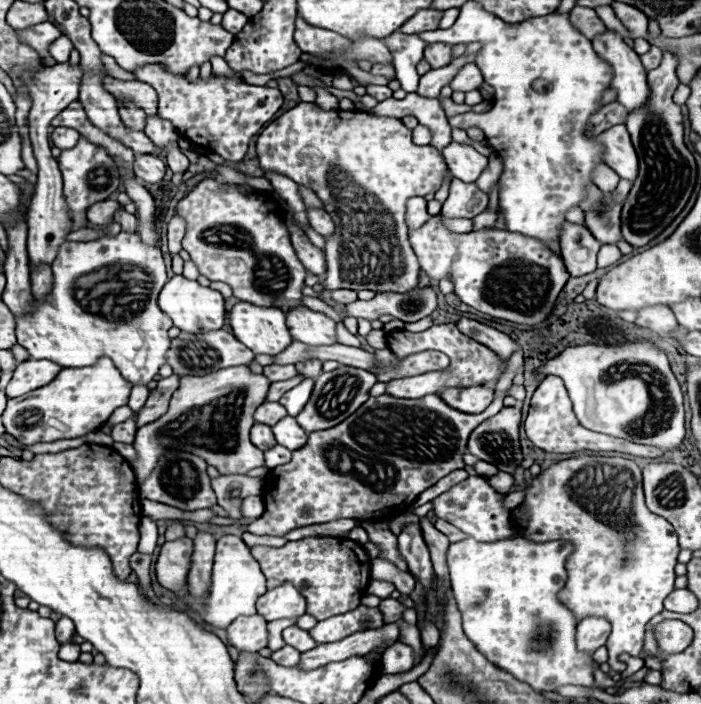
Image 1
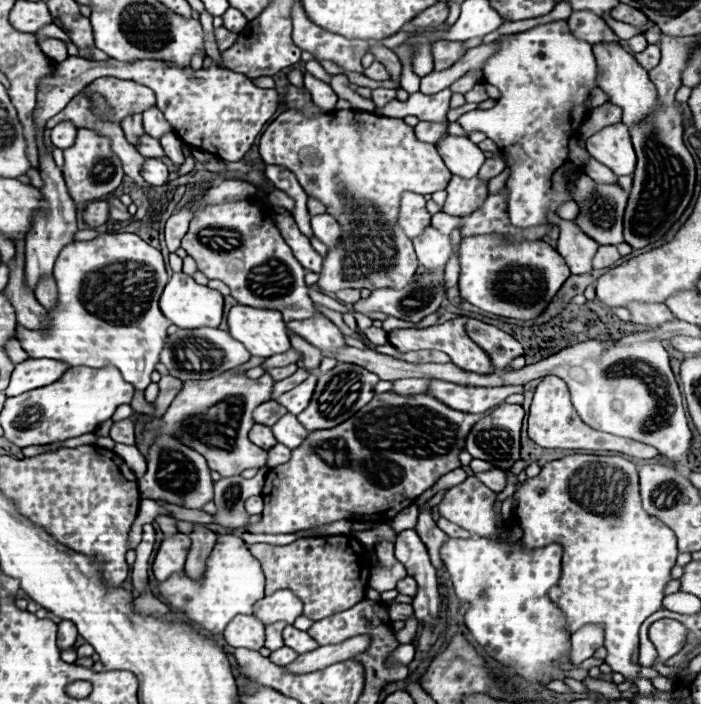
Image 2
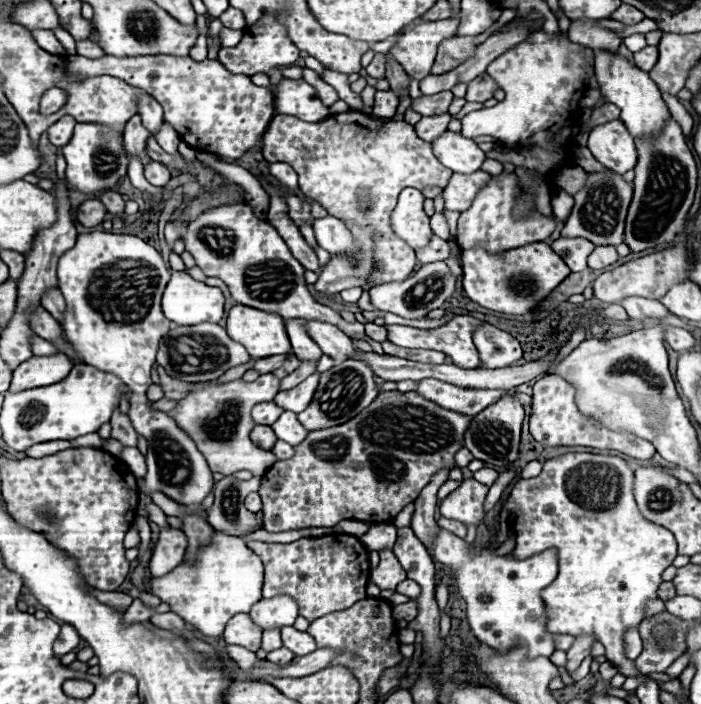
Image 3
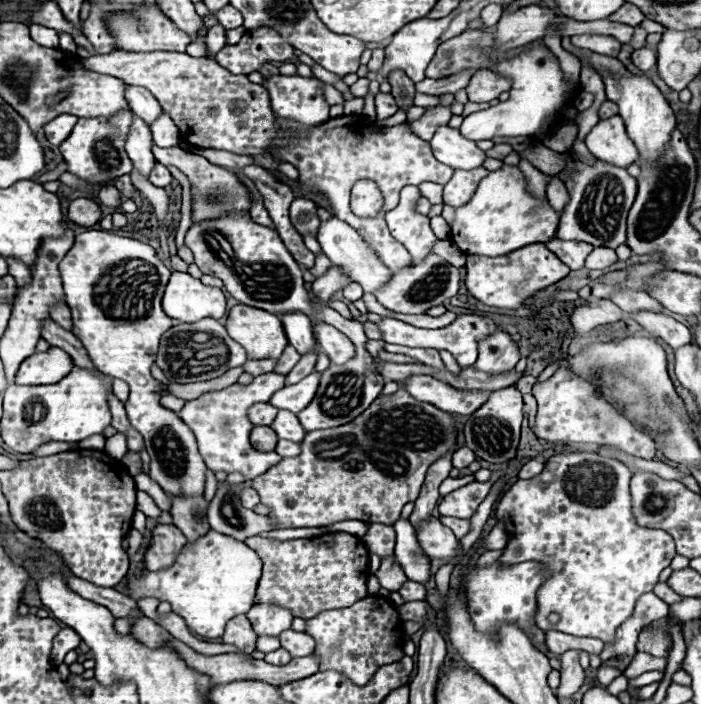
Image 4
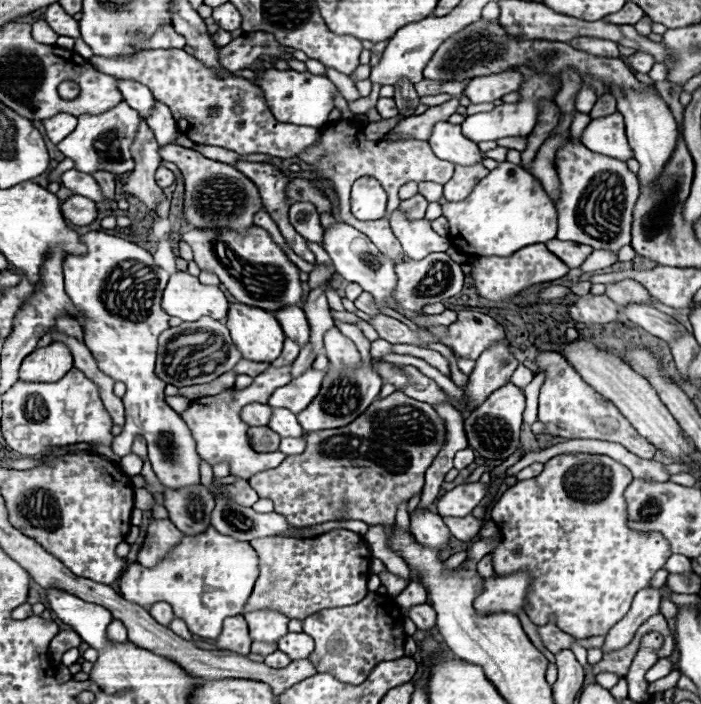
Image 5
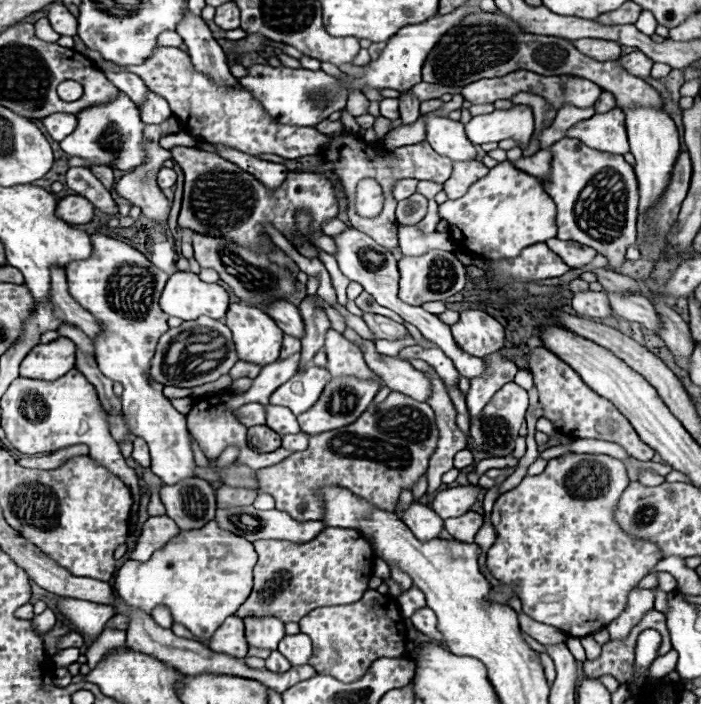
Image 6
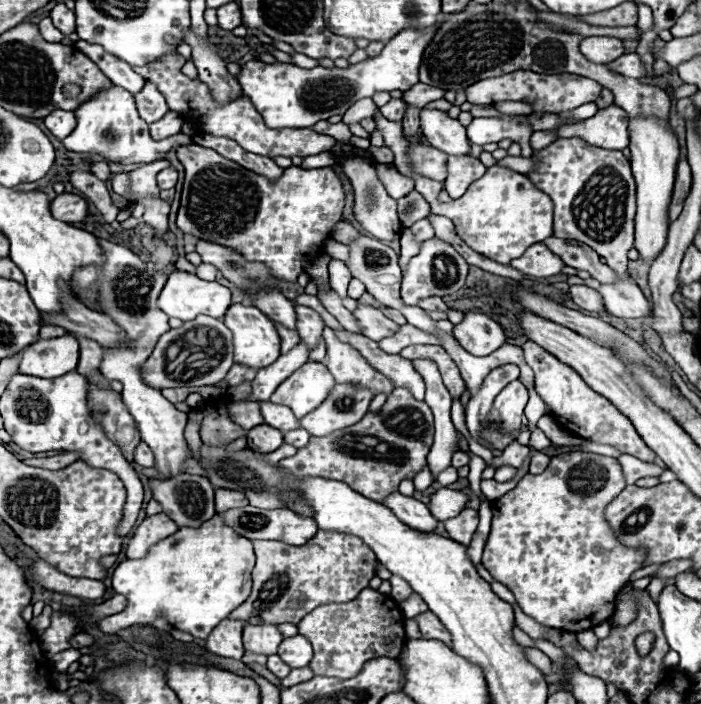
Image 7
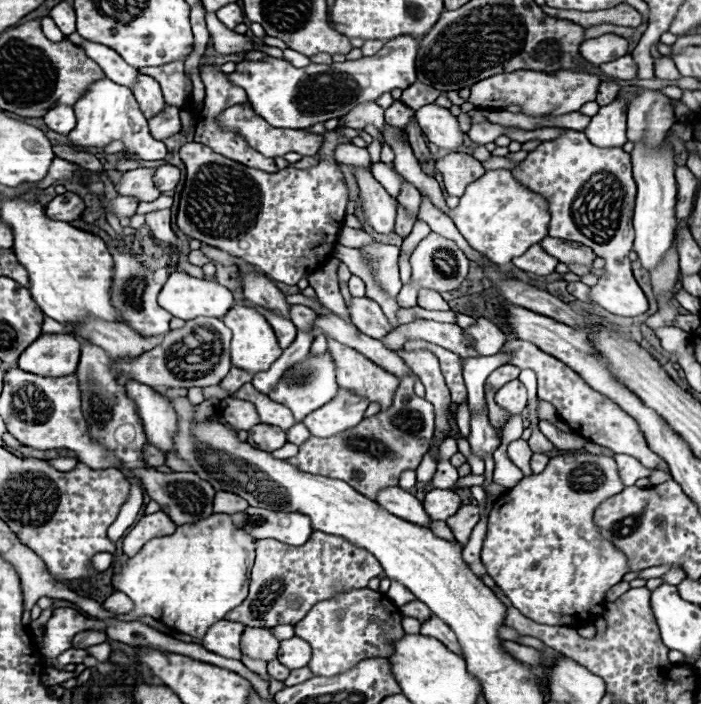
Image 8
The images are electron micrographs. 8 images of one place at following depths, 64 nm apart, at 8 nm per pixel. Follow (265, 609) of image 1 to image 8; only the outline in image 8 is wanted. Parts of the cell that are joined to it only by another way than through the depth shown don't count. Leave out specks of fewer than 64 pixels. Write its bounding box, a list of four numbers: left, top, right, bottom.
[240,628,278,662]

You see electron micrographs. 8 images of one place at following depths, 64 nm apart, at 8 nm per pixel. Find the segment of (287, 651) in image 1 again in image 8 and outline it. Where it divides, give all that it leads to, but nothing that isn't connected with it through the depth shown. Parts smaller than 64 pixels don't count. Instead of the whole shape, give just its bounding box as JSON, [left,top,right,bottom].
[268,660,290,682]

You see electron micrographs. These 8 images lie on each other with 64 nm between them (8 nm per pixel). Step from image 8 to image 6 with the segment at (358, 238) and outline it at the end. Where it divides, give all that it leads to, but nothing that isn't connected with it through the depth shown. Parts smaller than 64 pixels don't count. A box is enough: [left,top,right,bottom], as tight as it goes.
[322,218,348,236]

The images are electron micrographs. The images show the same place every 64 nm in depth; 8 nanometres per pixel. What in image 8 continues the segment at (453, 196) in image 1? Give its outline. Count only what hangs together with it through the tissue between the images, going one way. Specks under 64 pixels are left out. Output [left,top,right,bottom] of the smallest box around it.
[436,152,486,196]

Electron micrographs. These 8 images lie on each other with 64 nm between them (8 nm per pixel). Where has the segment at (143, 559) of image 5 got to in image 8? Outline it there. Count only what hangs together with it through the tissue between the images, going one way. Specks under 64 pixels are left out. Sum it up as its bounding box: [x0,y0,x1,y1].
[122,512,176,556]

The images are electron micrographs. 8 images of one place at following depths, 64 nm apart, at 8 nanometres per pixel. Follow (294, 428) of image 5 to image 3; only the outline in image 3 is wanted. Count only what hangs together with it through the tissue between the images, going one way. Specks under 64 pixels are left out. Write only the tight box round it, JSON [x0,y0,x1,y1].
[272,412,308,446]

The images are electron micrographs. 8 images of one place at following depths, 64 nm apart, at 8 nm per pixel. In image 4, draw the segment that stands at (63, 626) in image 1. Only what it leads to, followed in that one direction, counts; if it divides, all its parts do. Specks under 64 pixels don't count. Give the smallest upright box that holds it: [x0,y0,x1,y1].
[52,628,80,666]

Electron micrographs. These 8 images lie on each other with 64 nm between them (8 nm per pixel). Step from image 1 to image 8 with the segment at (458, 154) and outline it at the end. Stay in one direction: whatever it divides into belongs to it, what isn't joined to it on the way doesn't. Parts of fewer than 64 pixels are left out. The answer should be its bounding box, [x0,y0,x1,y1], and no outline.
[416,104,464,152]

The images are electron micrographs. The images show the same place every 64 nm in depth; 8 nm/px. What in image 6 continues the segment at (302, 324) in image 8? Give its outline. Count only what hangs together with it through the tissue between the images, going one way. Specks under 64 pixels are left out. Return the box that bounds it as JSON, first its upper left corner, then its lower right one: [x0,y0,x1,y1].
[298,300,330,368]

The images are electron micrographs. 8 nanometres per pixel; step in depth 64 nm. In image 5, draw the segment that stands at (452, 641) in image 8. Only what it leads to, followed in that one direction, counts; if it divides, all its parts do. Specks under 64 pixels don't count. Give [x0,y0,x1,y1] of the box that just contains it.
[408,604,436,632]

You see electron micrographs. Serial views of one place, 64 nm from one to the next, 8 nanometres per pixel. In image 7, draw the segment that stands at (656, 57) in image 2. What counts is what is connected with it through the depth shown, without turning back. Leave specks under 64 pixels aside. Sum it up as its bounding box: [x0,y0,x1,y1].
[608,54,644,78]

